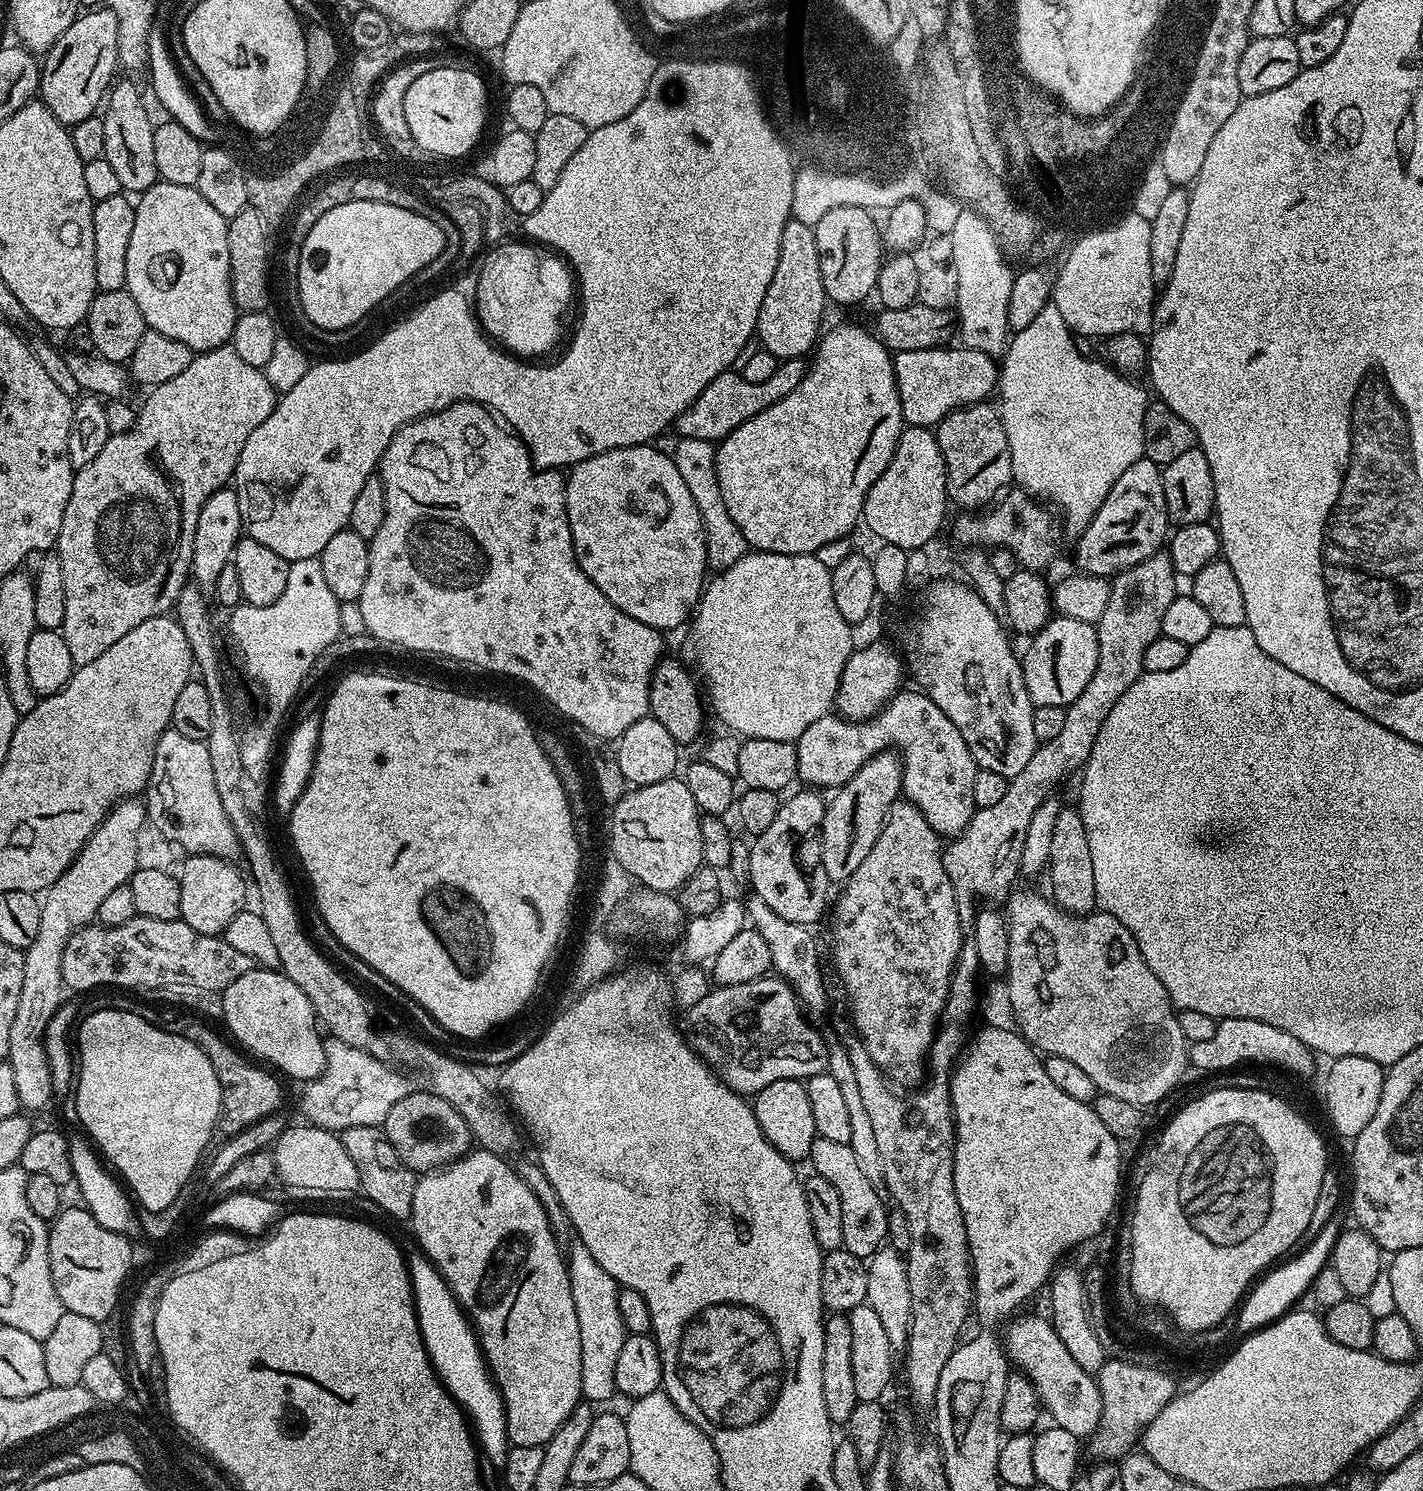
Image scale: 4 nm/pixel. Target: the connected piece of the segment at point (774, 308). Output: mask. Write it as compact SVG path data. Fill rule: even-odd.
M790 219L786 222L786 230L782 230L778 270L774 270L774 278L770 278L770 290L766 290L766 298L762 298L762 310L758 314L756 336L760 340L759 347L774 354L777 361L807 357L815 349L822 332L820 323L824 320L824 304L826 297L822 270L818 266L815 227Z

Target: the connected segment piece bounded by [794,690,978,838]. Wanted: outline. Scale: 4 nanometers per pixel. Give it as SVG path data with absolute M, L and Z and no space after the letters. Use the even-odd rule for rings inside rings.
M898 691L875 716L866 720L848 720L839 714L829 714L806 726L794 742L798 754L796 774L813 789L835 790L854 778L867 760L879 752L895 750L904 766L900 783L903 799L922 810L937 836L955 838L977 809L974 774L978 765L962 734L958 734L958 726L923 691L915 691Z

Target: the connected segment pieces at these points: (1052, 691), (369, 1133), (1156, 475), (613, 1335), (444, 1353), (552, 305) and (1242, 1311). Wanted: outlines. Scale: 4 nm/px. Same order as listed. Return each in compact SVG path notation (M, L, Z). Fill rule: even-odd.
M1053 615L1048 623L1031 637L1032 645L1022 652L1026 690L1035 706L1062 706L1074 703L1086 690L1100 657L1096 625L1078 622L1078 618Z
M350 1126L339 1133L339 1137L342 1146L346 1146L346 1154L350 1154L354 1166L358 1166L359 1191L373 1200L384 1216L393 1216L396 1220L407 1221L411 1217L414 1206L414 1190L418 1176L411 1168L406 1167L402 1158L398 1158L394 1146L390 1146L390 1142L384 1137L383 1127Z
M1142 458L1114 482L1106 502L1094 514L1086 530L1075 541L1076 564L1085 576L1111 578L1161 551L1170 536L1166 494L1162 490L1161 465Z
M579 1240L573 1241L567 1251L568 1273L571 1278L571 1294L574 1297L574 1310L577 1311L579 1338L582 1339L582 1382L581 1397L592 1404L604 1402L615 1395L614 1371L619 1351L625 1344L628 1333L618 1309L620 1286L610 1274L599 1266L593 1254Z
M412 1246L412 1249L407 1249L406 1263L408 1277L412 1280L412 1301L416 1303L416 1317L420 1323L420 1333L428 1357L432 1360L432 1365L443 1380L448 1393L466 1413L483 1459L488 1459L496 1470L503 1469L510 1447L508 1419L504 1399L500 1397L500 1389L492 1379L477 1333L436 1265L419 1247Z
M526 242L499 243L476 276L476 316L486 334L498 335L504 348L522 358L536 358L558 340L560 320L572 298L574 278L559 258L542 258Z
M1335 1214L1322 1228L1321 1232L1310 1240L1312 1242L1308 1248L1304 1249L1298 1256L1293 1255L1290 1259L1269 1269L1252 1286L1236 1314L1236 1319L1238 1318L1236 1330L1239 1335L1251 1335L1264 1327L1268 1327L1273 1321L1285 1315L1303 1293L1305 1295L1311 1289L1318 1270L1329 1263L1333 1246L1336 1245L1337 1238L1342 1231L1341 1222L1341 1215Z

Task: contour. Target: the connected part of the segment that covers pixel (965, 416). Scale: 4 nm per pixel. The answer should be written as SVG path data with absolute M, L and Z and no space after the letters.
M981 402L956 408L934 428L945 460L947 499L953 505L956 503L960 510L987 509L1014 480L1010 442L1006 438L999 411L989 404Z

